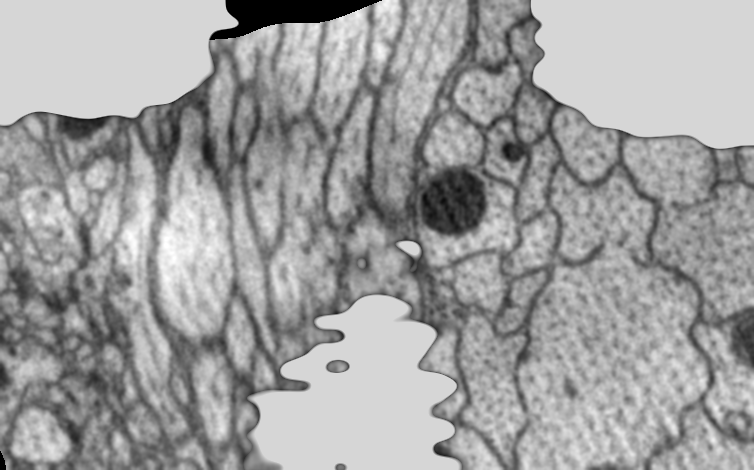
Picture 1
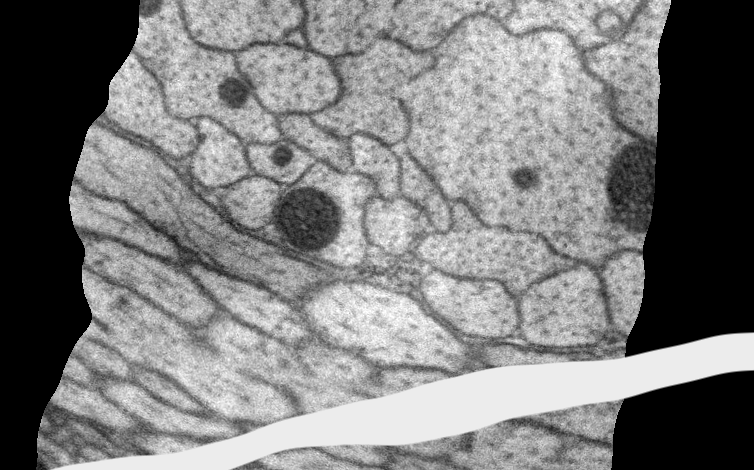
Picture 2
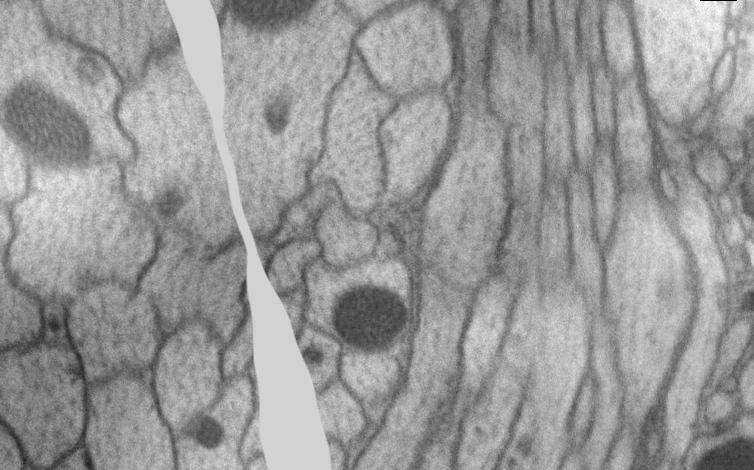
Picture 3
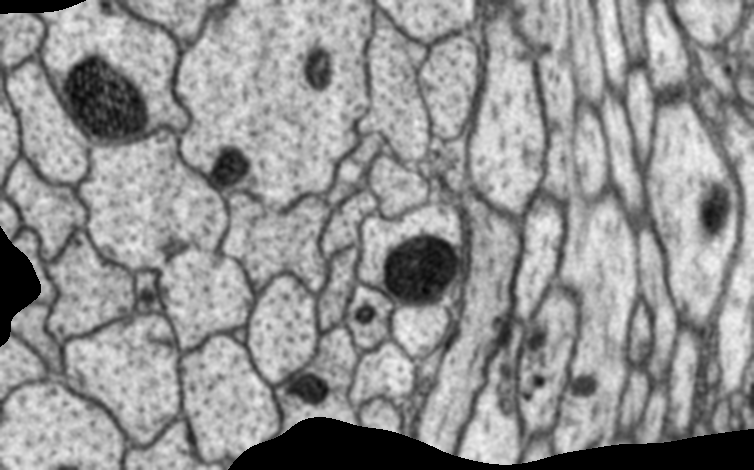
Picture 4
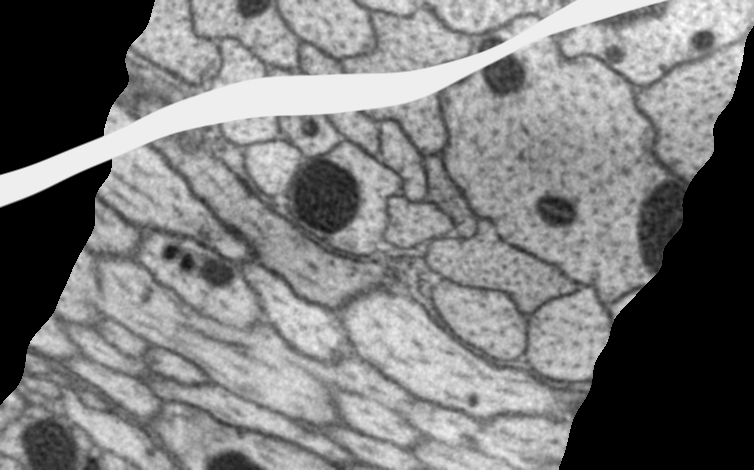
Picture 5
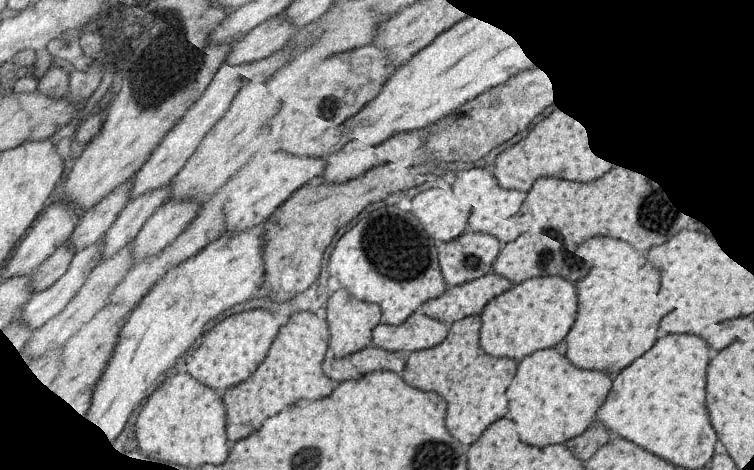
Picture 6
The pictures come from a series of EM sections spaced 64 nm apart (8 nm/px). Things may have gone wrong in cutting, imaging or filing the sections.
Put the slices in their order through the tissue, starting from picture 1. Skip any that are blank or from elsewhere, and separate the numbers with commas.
1, 2, 3, 4, 5, 6

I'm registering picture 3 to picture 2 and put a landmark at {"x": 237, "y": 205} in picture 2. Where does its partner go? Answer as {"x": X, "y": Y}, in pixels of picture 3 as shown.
{"x": 378, "y": 391}

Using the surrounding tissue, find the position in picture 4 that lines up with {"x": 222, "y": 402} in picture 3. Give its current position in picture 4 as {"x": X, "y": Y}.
{"x": 324, "y": 357}

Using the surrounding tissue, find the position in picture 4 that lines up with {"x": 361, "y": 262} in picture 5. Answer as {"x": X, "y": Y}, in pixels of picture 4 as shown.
{"x": 463, "y": 203}

